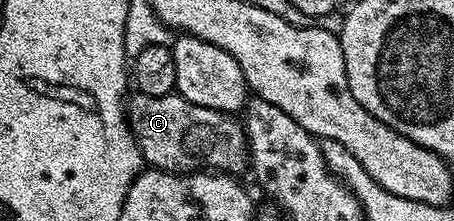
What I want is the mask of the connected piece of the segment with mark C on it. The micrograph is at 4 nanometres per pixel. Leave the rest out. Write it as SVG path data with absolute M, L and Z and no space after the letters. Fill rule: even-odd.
M141 92L129 95L126 100L126 115L128 118L128 125L130 130L134 134L134 138L138 142L140 147L140 153L144 156L145 165L151 166L153 169L161 172L180 172L181 170L215 170L220 174L240 174L240 171L247 169L250 164L250 157L248 155L248 135L244 133L244 125L235 115L227 112L219 112L213 108L207 108L206 106L198 106L194 102L187 100L185 96L179 94L173 94L171 96L147 96Z

